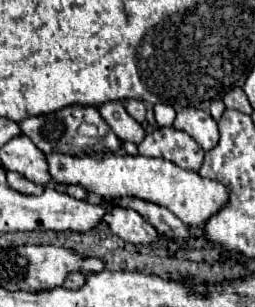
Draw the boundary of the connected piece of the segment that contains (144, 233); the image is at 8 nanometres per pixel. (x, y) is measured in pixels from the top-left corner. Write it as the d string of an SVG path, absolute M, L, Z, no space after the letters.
M104 200L104 204L110 208L110 212L104 216L106 224L124 242L130 242L130 244L152 244L152 242L156 242L160 238L158 230L150 222L146 222L138 212L128 210L128 208L118 208L118 206L112 208L108 204L108 200Z

